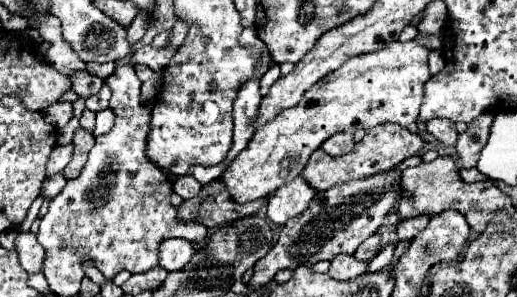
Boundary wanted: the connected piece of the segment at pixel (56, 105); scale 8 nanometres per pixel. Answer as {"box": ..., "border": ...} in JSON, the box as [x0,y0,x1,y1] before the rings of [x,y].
{"box":[43,102,73,128],"border":[[[53,102],[43,110],[45,122],[53,124],[55,128],[63,128],[71,116],[73,116],[73,106],[69,102]]]}

